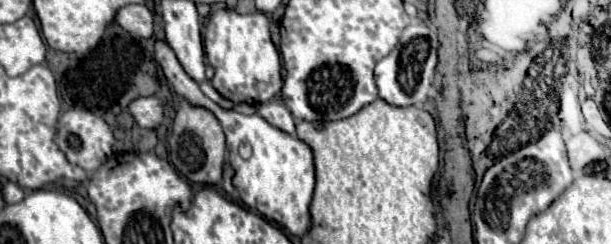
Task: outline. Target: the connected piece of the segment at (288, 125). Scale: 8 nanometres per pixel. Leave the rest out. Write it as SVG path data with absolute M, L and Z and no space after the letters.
M279 99L267 101L267 103L259 105L257 111L259 111L259 115L265 117L271 125L277 125L279 129L285 129L285 133L295 133L295 119L293 119L291 111L285 107L283 101L279 101Z

